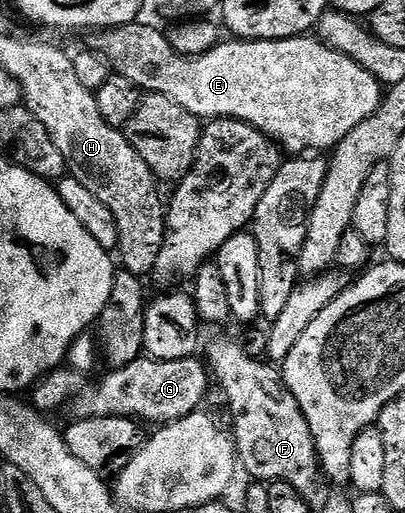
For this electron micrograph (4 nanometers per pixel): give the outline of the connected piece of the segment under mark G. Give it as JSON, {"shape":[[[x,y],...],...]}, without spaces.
{"shape":[[[141,356],[134,364],[126,364],[126,368],[108,372],[101,382],[87,385],[71,401],[71,417],[76,420],[135,418],[155,424],[176,422],[201,409],[200,401],[208,390],[208,382],[210,384],[209,371],[199,357],[157,362],[154,358]]]}

